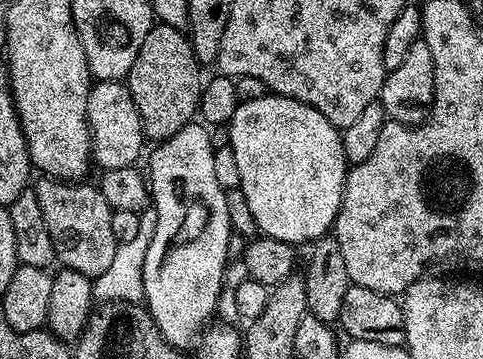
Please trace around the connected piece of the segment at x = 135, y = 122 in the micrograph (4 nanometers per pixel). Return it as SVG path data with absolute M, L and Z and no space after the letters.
M124 80L97 81L90 88L87 99L87 119L89 120L89 140L91 157L98 170L114 169L115 167L136 166L141 157L141 148L147 145L143 131L143 123L139 111L135 107Z

